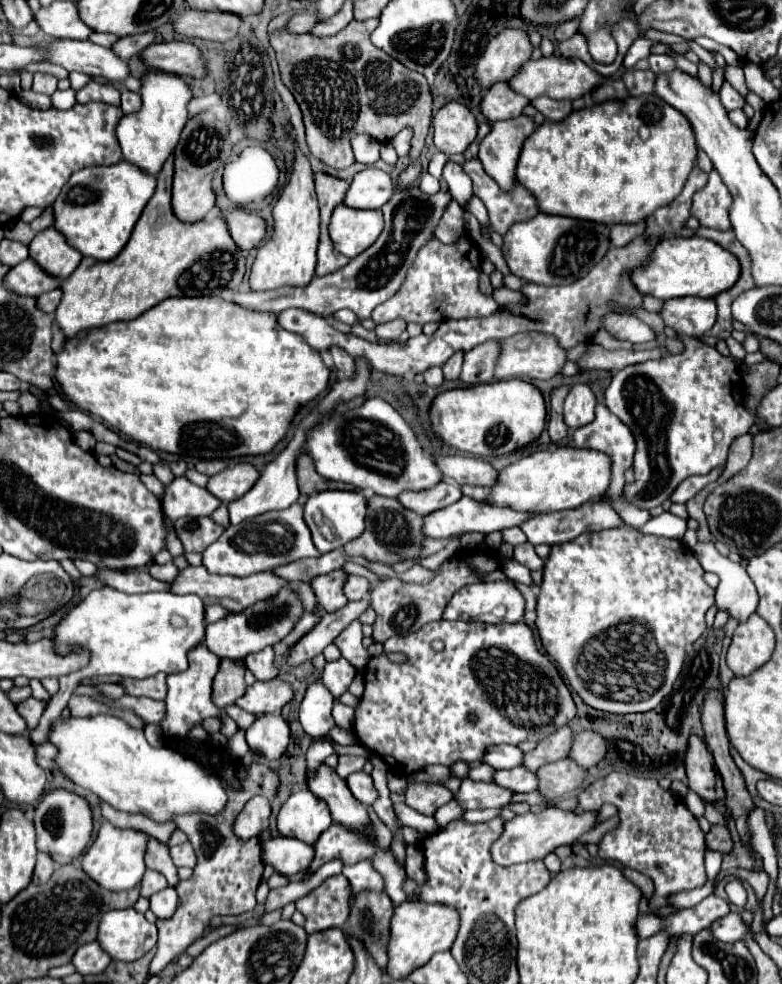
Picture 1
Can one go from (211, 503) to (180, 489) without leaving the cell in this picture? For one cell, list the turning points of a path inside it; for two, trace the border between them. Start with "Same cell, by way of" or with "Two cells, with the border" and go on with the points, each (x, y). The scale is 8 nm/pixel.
Same cell, by way of (209, 500), (187, 499)

